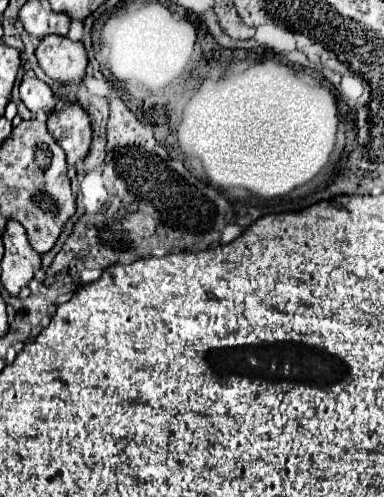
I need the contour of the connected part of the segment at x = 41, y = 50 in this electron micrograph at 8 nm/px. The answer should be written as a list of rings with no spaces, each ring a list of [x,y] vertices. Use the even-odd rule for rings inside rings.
[[[62,35],[42,37],[38,47],[36,47],[36,59],[38,59],[40,67],[44,69],[44,73],[50,75],[52,79],[60,81],[60,83],[74,83],[74,81],[78,83],[78,81],[82,81],[82,77],[86,73],[86,65],[88,65],[84,45],[80,41],[70,41],[68,37],[62,37]]]

